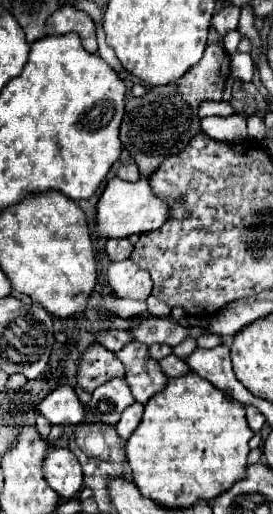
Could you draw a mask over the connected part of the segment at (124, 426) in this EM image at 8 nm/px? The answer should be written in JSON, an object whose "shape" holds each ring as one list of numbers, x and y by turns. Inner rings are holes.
{"shape":[[134,402,132,406,128,406,126,412,122,412,120,422,116,424,116,432,120,434,120,438,124,438,124,440,130,438,130,434,136,430,136,426,142,420,142,412,144,412,144,406,138,404,138,402]]}

